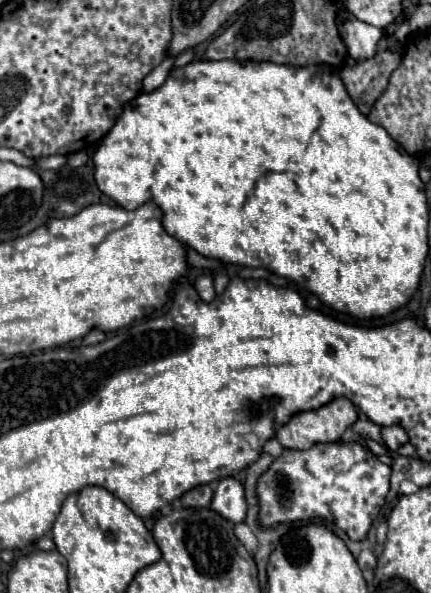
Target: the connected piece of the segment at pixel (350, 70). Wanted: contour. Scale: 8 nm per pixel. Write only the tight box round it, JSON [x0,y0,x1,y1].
[341,49,401,115]

